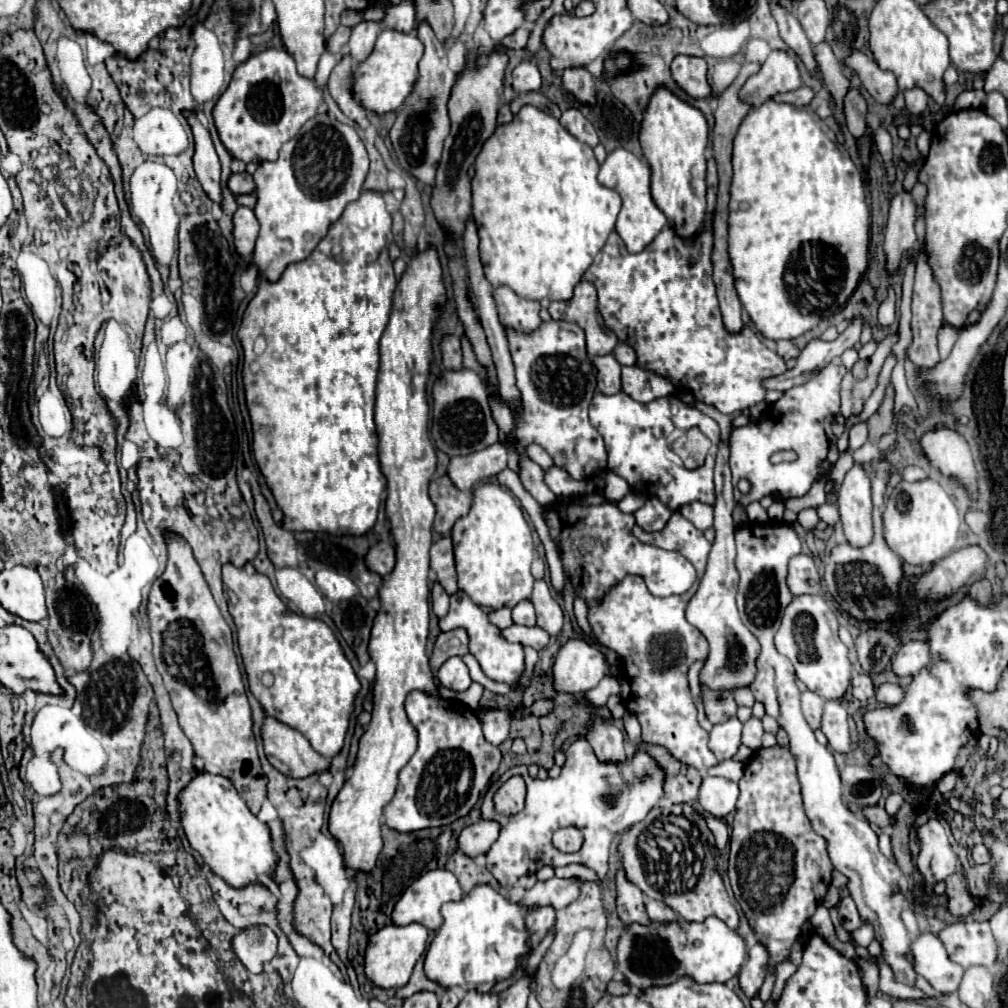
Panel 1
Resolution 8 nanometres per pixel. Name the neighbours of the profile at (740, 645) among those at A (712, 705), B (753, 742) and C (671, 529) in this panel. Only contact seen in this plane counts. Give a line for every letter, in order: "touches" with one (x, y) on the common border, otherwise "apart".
A: touches (716, 689)
B: apart
C: touches (706, 561)

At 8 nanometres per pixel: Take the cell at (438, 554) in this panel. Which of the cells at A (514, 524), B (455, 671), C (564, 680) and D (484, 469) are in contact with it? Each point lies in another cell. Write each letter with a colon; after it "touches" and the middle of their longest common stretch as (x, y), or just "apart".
A: touches (454, 562)
B: apart
C: apart
D: apart

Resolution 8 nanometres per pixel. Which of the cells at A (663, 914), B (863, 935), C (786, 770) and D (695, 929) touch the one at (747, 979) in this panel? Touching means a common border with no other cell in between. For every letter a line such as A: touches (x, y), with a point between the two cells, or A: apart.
A: apart
B: apart
C: touches (766, 951)
D: touches (743, 963)

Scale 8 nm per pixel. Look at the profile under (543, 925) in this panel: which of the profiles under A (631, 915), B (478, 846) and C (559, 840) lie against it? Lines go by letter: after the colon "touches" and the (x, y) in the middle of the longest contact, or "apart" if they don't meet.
A: apart
B: apart
C: apart

